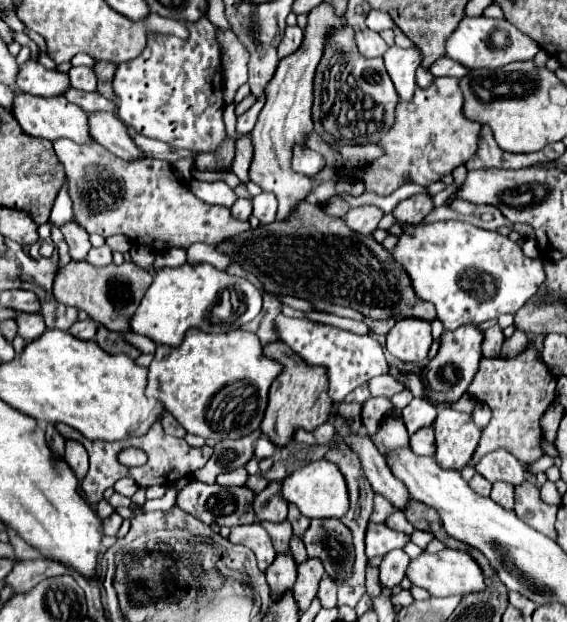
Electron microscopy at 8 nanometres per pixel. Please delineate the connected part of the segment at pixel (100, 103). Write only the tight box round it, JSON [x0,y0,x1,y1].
[65,87,115,113]

